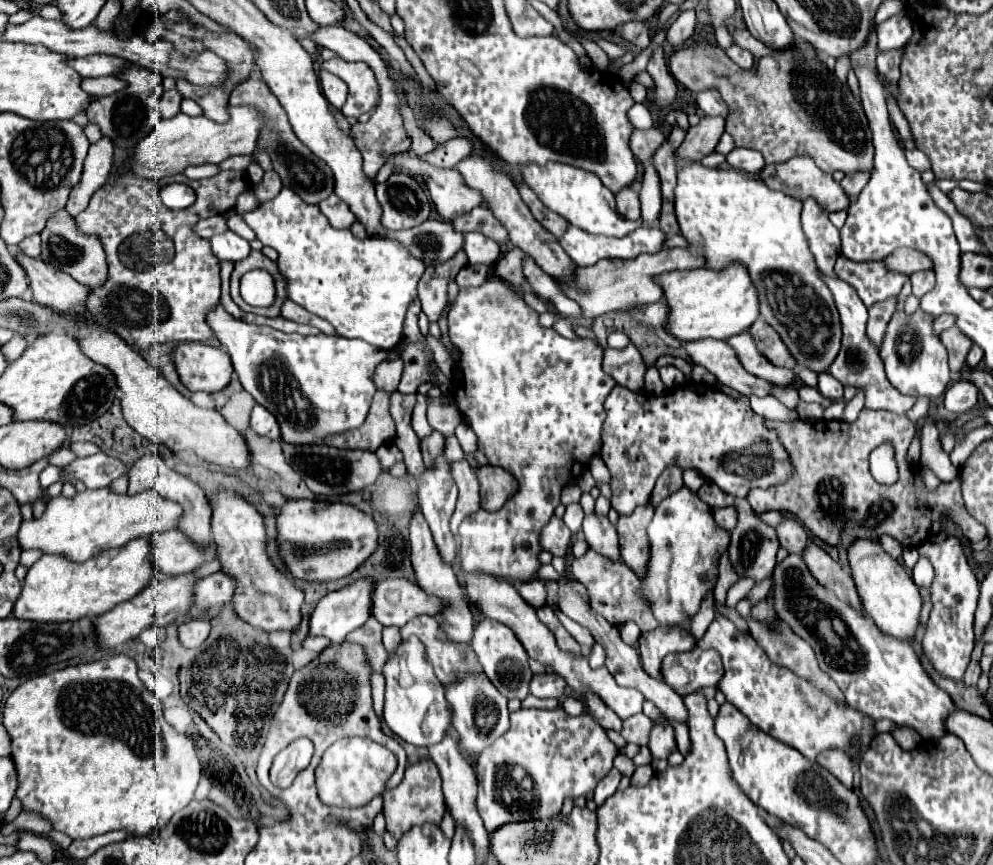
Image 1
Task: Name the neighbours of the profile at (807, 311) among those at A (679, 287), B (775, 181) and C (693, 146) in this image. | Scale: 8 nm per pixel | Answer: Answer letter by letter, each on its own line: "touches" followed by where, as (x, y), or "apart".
A: touches (748, 275)
B: touches (777, 189)
C: touches (690, 161)

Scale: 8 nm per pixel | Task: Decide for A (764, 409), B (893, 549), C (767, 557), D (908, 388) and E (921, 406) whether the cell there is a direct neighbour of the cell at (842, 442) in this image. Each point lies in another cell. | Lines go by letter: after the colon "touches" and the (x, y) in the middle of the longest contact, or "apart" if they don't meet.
A: touches (783, 422)
B: touches (892, 537)
C: touches (751, 506)
D: apart
E: touches (910, 420)

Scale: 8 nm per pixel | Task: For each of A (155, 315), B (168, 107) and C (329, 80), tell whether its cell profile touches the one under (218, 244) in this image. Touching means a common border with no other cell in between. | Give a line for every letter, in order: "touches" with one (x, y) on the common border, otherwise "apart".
A: touches (212, 251)
B: apart
C: apart

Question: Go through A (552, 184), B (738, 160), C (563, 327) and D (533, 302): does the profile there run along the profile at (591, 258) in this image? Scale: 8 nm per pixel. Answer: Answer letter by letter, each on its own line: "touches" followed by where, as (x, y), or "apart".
A: touches (604, 235)
B: apart
C: apart
D: apart

